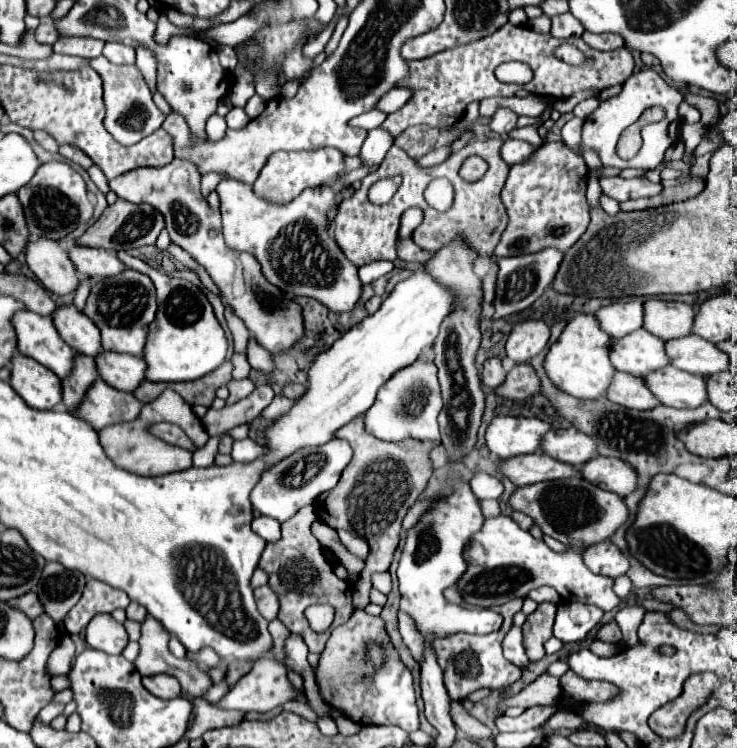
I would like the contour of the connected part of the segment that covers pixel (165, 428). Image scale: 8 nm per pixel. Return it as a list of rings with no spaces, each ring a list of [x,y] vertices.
[[[166,422],[164,424],[156,424],[156,426],[152,426],[152,434],[162,438],[162,440],[166,440],[166,442],[170,442],[170,444],[182,446],[182,448],[186,448],[190,452],[196,450],[194,444],[188,440],[188,436],[176,424],[166,424]]]

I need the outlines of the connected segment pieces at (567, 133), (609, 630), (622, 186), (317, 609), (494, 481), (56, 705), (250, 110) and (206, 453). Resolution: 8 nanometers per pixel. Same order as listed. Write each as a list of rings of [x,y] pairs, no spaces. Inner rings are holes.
[[[572,118],[564,128],[562,128],[562,140],[564,140],[564,144],[566,146],[570,146],[576,154],[580,154],[582,156],[582,152],[578,152],[580,150],[580,134],[582,134],[582,124],[584,124],[584,120],[580,120],[580,118]]]
[[[614,620],[602,624],[600,630],[598,630],[598,640],[602,640],[602,642],[612,642],[612,640],[620,642],[622,640],[622,632],[620,632],[618,624]]]
[[[620,176],[614,178],[602,178],[600,180],[602,192],[610,198],[624,202],[630,198],[642,198],[642,196],[656,196],[662,190],[662,184],[652,184],[648,180],[626,180]]]
[[[327,604],[312,605],[304,612],[310,627],[318,633],[330,627],[334,620],[334,613],[334,609]]]
[[[482,472],[474,474],[470,486],[472,486],[472,492],[474,492],[476,498],[494,498],[496,500],[502,494],[502,490],[504,490],[498,478],[482,474]]]
[[[50,702],[50,704],[38,714],[38,718],[40,718],[42,722],[52,722],[58,714],[62,714],[62,710],[64,710],[64,704],[60,704],[60,702]]]
[[[254,94],[248,102],[246,102],[246,106],[244,106],[244,112],[250,116],[250,118],[256,118],[262,110],[264,110],[264,106],[266,106],[266,100],[262,100],[262,96],[258,96],[258,94]]]
[[[214,436],[202,448],[198,448],[194,452],[194,466],[210,466],[210,464],[214,464],[214,456],[218,452],[218,440],[220,440],[220,436]]]

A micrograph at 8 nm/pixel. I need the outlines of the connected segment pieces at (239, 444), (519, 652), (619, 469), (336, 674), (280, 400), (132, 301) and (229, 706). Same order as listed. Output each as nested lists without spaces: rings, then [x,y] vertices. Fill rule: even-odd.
[[[244,438],[244,440],[236,440],[232,444],[232,452],[230,456],[236,460],[236,462],[250,462],[254,458],[260,456],[260,452],[264,452],[264,448],[256,442],[252,442],[250,438]]]
[[[512,628],[506,638],[504,638],[504,656],[514,662],[518,668],[526,668],[530,662],[528,662],[528,656],[522,648],[522,630],[520,628]]]
[[[592,458],[586,464],[578,466],[578,472],[584,480],[590,480],[590,484],[598,484],[600,488],[620,494],[622,498],[636,488],[634,468],[618,458]]]
[[[356,610],[346,624],[332,630],[326,650],[320,654],[316,682],[320,696],[330,704],[330,708],[342,712],[358,724],[394,724],[406,732],[418,730],[418,706],[412,674],[402,664],[380,616],[370,616],[364,610]],[[366,644],[378,644],[384,650],[386,660],[382,668],[376,668],[370,662],[370,646]]]
[[[274,396],[274,400],[264,408],[264,416],[268,418],[268,420],[276,420],[282,412],[288,412],[292,408],[292,400],[288,400],[288,398],[284,398],[284,396]]]
[[[126,270],[110,278],[98,278],[82,312],[98,326],[104,350],[142,356],[146,326],[154,320],[156,314],[156,288],[146,274],[136,270]]]
[[[262,656],[262,658],[258,658],[254,662],[254,668],[232,686],[232,690],[218,702],[218,706],[226,708],[226,710],[242,710],[242,712],[250,712],[250,710],[268,712],[268,710],[272,710],[276,706],[282,706],[282,704],[286,704],[290,700],[296,700],[298,694],[300,692],[288,680],[286,666],[280,664],[272,656]]]

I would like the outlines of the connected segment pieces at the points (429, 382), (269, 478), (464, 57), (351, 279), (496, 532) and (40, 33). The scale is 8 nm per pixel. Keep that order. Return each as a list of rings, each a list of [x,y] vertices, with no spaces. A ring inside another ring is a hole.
[[[416,360],[416,364],[398,370],[378,390],[374,406],[364,414],[366,430],[370,430],[370,434],[378,434],[378,440],[386,440],[386,442],[400,442],[406,438],[440,440],[436,418],[442,410],[442,396],[440,396],[440,384],[436,372],[438,368],[434,362],[422,362],[422,360]]]
[[[334,438],[330,440],[330,444],[324,446],[302,448],[302,452],[294,452],[292,456],[288,456],[286,460],[278,462],[274,468],[268,468],[262,474],[262,480],[250,494],[252,506],[264,516],[286,522],[302,506],[312,504],[314,498],[332,490],[338,484],[338,478],[342,470],[348,466],[348,462],[350,462],[350,446],[340,438]]]
[[[504,24],[500,30],[496,30],[492,36],[486,36],[474,44],[458,46],[452,50],[438,52],[434,56],[428,56],[424,60],[410,60],[408,62],[408,76],[406,80],[400,80],[398,88],[410,88],[412,96],[410,100],[396,112],[388,114],[382,122],[382,128],[392,134],[392,138],[398,138],[406,128],[414,124],[426,124],[436,128],[448,128],[462,120],[464,110],[470,102],[480,102],[490,96],[514,96],[518,88],[524,88],[538,96],[550,96],[550,98],[570,98],[574,92],[586,90],[586,88],[598,88],[604,90],[614,84],[624,84],[632,74],[632,56],[628,48],[618,48],[612,52],[598,52],[584,44],[581,37],[568,38],[566,44],[576,46],[584,52],[586,64],[582,66],[570,66],[564,60],[554,56],[556,38],[548,34],[538,34],[528,26],[514,26]],[[508,60],[524,62],[532,68],[534,76],[528,84],[504,84],[494,76],[494,70],[498,64],[504,64]]]
[[[222,180],[216,188],[220,196],[220,216],[222,216],[222,232],[226,246],[236,252],[252,254],[260,266],[264,278],[280,288],[284,296],[308,296],[322,302],[332,312],[350,312],[362,298],[362,282],[358,278],[358,266],[354,266],[344,252],[338,248],[332,232],[330,232],[330,214],[336,210],[338,192],[332,186],[316,186],[306,188],[296,200],[290,204],[266,204],[266,200],[254,196],[250,184],[242,184],[238,180]]]
[[[506,514],[484,520],[482,528],[468,542],[464,560],[468,568],[458,578],[456,588],[466,604],[478,608],[492,608],[512,598],[526,598],[526,594],[538,586],[552,586],[563,599],[594,604],[604,612],[610,612],[620,604],[620,598],[612,590],[614,580],[590,572],[586,564],[582,564],[580,552],[568,550],[558,554],[550,550],[542,540],[536,540],[530,532],[522,530]]]
[[[50,16],[46,18],[40,18],[40,24],[34,30],[36,40],[41,44],[54,44],[60,38],[58,31],[56,30],[53,20]]]

